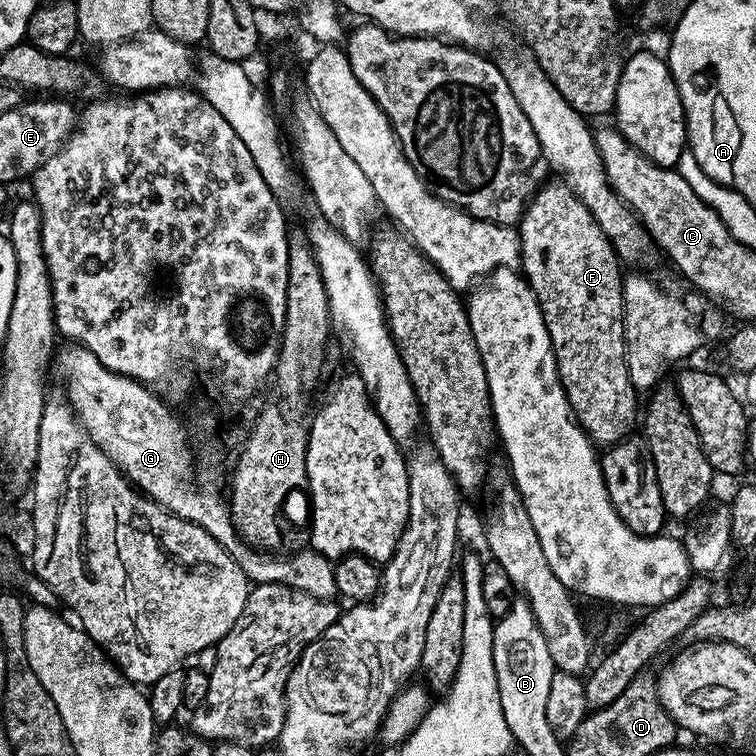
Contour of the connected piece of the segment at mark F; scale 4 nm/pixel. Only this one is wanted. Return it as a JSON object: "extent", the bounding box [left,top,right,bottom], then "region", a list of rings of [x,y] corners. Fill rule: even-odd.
{"extent":[518,182,638,446],"region":[[[563,182],[548,184],[537,191],[528,201],[518,225],[520,234],[519,267],[528,285],[536,295],[546,330],[552,339],[552,349],[556,355],[556,369],[560,375],[560,385],[572,407],[576,423],[593,445],[611,446],[620,443],[633,431],[632,423],[637,423],[636,396],[638,390],[630,382],[624,353],[624,281],[621,261],[615,248],[602,234],[594,214],[582,206],[571,188]]]}

